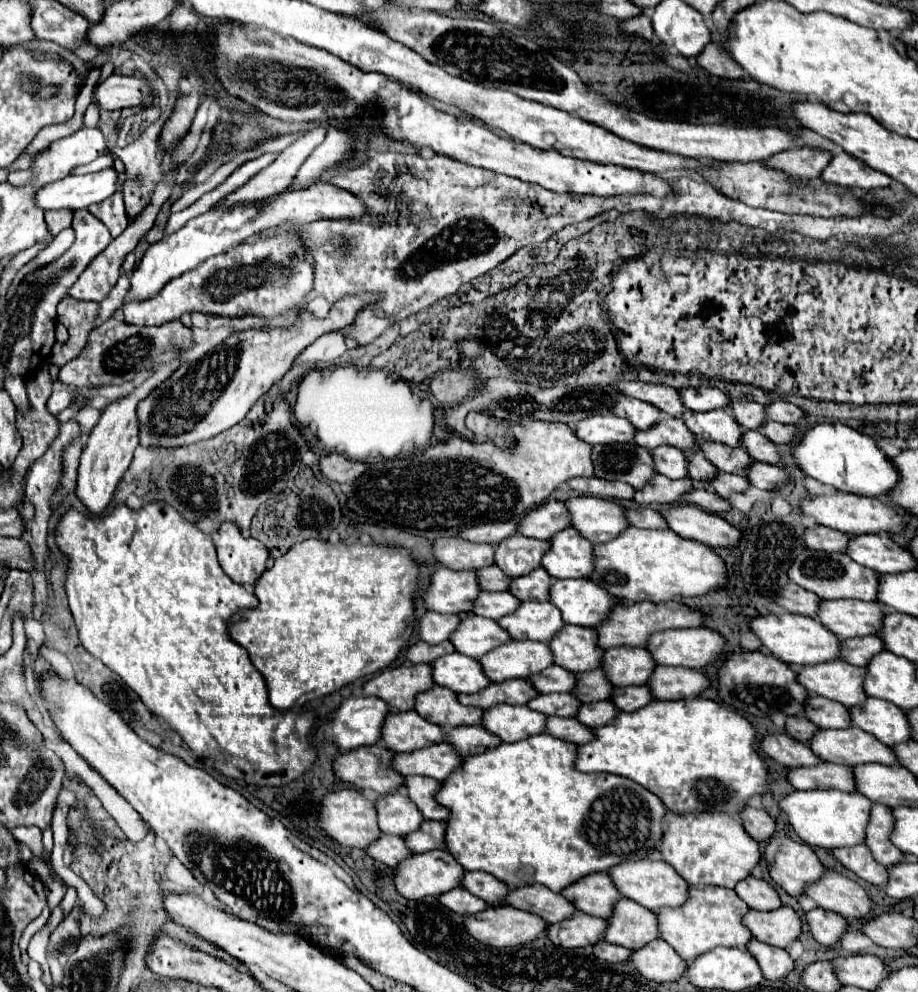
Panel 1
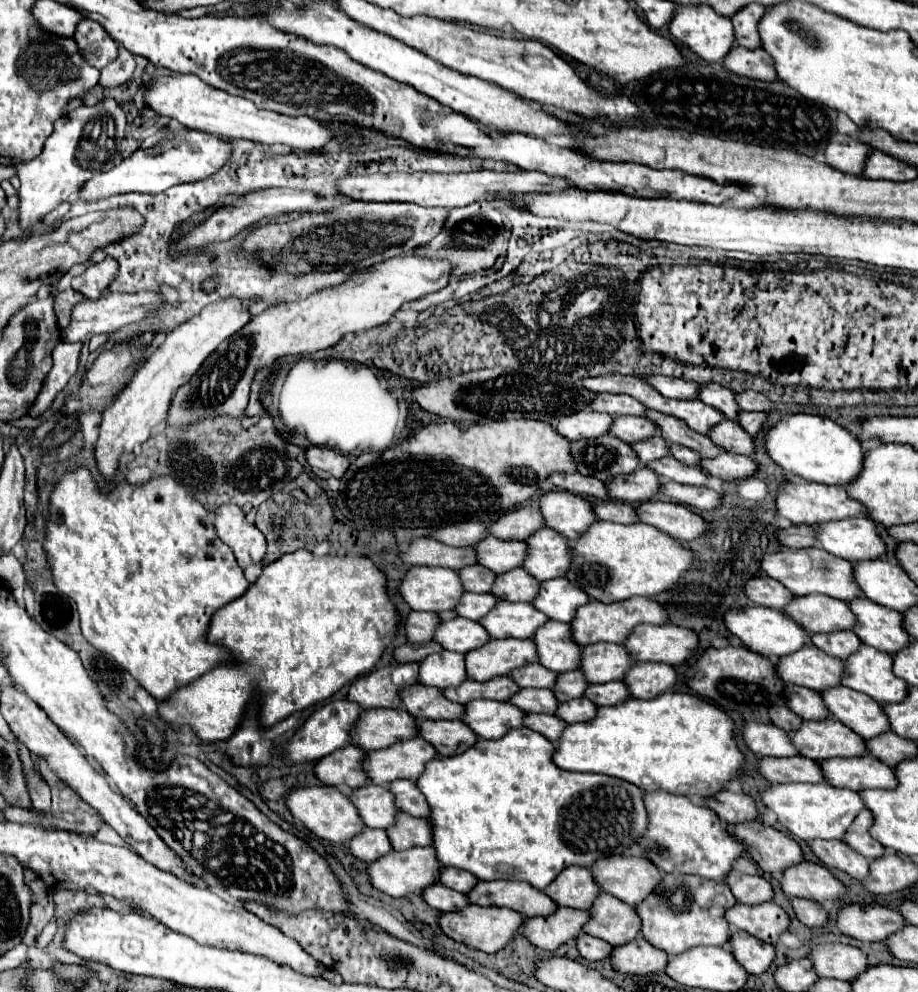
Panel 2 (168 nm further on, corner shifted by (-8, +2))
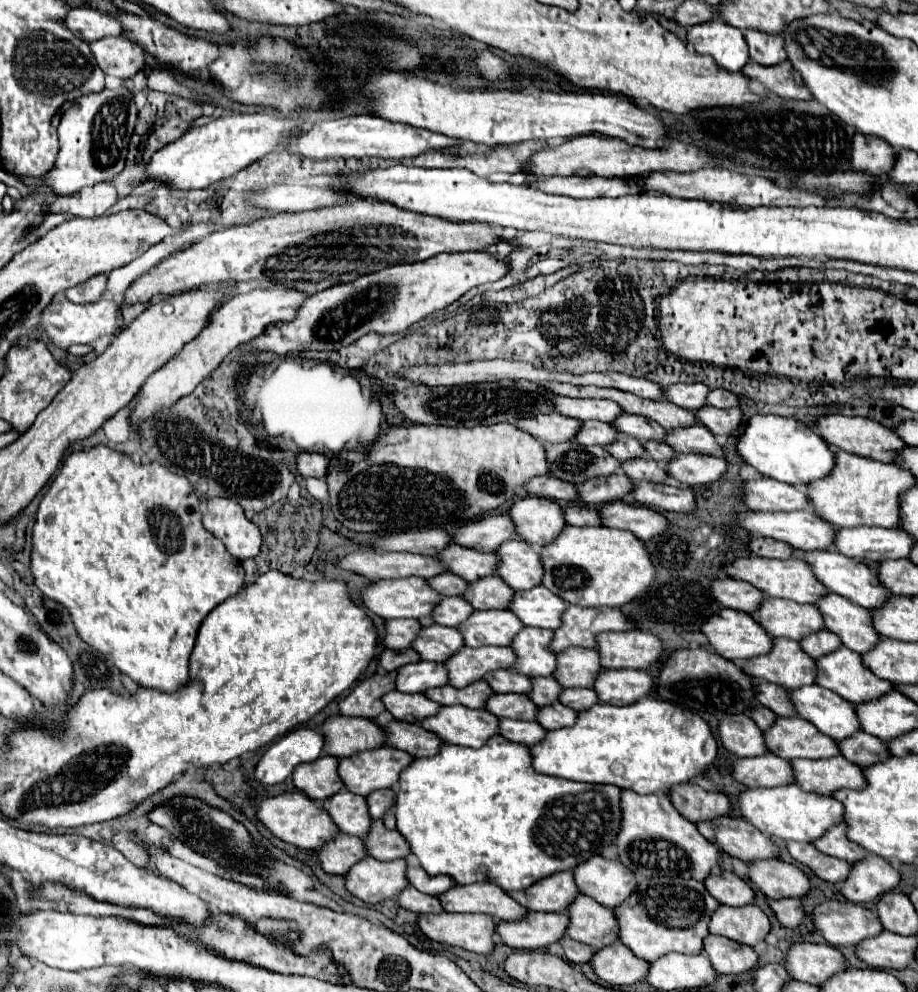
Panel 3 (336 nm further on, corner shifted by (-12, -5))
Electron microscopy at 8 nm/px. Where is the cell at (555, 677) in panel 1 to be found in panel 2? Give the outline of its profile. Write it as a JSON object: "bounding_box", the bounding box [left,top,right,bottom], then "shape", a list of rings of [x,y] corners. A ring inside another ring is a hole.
{"bounding_box":[511,663,557,687],"shape":[[[531,663],[527,667],[521,667],[517,671],[511,671],[511,677],[519,687],[553,687],[557,683],[557,673],[549,671],[547,667],[541,667],[539,663]]]}

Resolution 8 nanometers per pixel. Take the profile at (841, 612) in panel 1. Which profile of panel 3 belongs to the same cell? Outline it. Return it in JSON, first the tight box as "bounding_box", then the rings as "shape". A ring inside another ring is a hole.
{"bounding_box":[751,598,823,640],"shape":[[[763,598],[761,606],[751,614],[761,626],[765,626],[765,630],[771,636],[785,636],[791,640],[801,640],[807,634],[819,632],[823,628],[823,620],[821,620],[821,612],[813,606],[813,604],[797,604],[797,602],[789,602],[783,598]]]}

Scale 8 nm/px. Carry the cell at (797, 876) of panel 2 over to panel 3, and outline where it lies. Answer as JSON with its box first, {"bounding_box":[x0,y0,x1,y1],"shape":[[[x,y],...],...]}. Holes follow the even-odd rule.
{"bounding_box":[747,858,809,900],"shape":[[[777,858],[753,860],[747,864],[749,880],[773,900],[779,898],[801,898],[809,892],[809,878],[793,864]]]}

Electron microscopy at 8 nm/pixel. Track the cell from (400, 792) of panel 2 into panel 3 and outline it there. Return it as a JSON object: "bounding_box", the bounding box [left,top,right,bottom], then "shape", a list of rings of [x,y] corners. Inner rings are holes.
{"bounding_box":[365,790,393,818],"shape":[[[373,790],[365,796],[371,818],[383,818],[385,810],[393,808],[393,790]]]}

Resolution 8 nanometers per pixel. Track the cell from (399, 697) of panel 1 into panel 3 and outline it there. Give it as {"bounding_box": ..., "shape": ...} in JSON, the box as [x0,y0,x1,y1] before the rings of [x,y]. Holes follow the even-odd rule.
{"bounding_box":[339,672,397,718],"shape":[[[375,672],[373,676],[361,680],[341,702],[339,712],[343,716],[361,716],[361,718],[377,718],[385,712],[381,696],[393,690],[397,672]]]}

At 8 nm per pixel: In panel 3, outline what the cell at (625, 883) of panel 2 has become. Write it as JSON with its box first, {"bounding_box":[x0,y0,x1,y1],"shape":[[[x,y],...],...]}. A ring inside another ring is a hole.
{"bounding_box":[573,856,637,908],"shape":[[[593,856],[577,866],[577,870],[573,870],[573,878],[581,894],[607,908],[619,906],[637,886],[629,868],[625,868],[619,860],[607,860],[601,856]]]}

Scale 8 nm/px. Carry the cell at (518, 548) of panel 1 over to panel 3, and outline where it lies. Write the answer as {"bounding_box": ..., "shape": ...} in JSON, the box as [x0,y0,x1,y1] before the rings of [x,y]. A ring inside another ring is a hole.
{"bounding_box":[435,544,497,582],"shape":[[[455,544],[445,546],[445,550],[435,558],[441,558],[441,562],[445,562],[445,570],[465,578],[467,582],[475,582],[477,578],[491,576],[497,570],[495,554],[485,554]]]}

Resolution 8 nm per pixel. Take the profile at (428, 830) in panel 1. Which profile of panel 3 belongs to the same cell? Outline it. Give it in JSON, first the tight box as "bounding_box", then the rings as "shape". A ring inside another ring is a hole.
{"bounding_box":[363,820,411,860],"shape":[[[373,820],[369,834],[363,838],[363,846],[371,858],[397,860],[411,854],[405,838],[397,830],[387,830],[381,820]]]}

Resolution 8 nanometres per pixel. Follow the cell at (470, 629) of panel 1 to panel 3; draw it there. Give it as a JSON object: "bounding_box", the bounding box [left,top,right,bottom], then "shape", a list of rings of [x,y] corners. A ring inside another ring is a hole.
{"bounding_box":[411,624,463,662],"shape":[[[431,624],[417,634],[411,648],[417,650],[417,654],[421,654],[421,660],[445,662],[461,646],[463,646],[463,638],[457,628]]]}

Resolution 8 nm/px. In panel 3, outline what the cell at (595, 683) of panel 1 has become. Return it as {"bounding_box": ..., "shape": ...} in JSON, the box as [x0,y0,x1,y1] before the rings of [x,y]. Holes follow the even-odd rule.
{"bounding_box":[529,676,561,706],"shape":[[[541,676],[541,678],[531,678],[531,682],[533,682],[533,690],[529,690],[529,698],[533,704],[549,706],[549,704],[559,700],[561,684],[555,682],[555,678]]]}

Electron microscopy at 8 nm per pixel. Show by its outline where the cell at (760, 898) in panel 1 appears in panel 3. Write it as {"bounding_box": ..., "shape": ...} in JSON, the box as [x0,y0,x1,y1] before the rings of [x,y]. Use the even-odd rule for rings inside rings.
{"bounding_box":[705,872,755,906],"shape":[[[717,872],[705,880],[705,888],[713,898],[727,906],[747,906],[755,902],[755,892],[733,872]]]}

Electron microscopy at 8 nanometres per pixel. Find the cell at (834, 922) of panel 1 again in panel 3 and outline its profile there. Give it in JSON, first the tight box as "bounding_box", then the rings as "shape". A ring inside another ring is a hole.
{"bounding_box":[767,898,803,928],"shape":[[[783,898],[783,900],[767,900],[769,908],[773,910],[775,918],[787,926],[787,928],[797,928],[803,920],[803,906],[797,898]]]}

